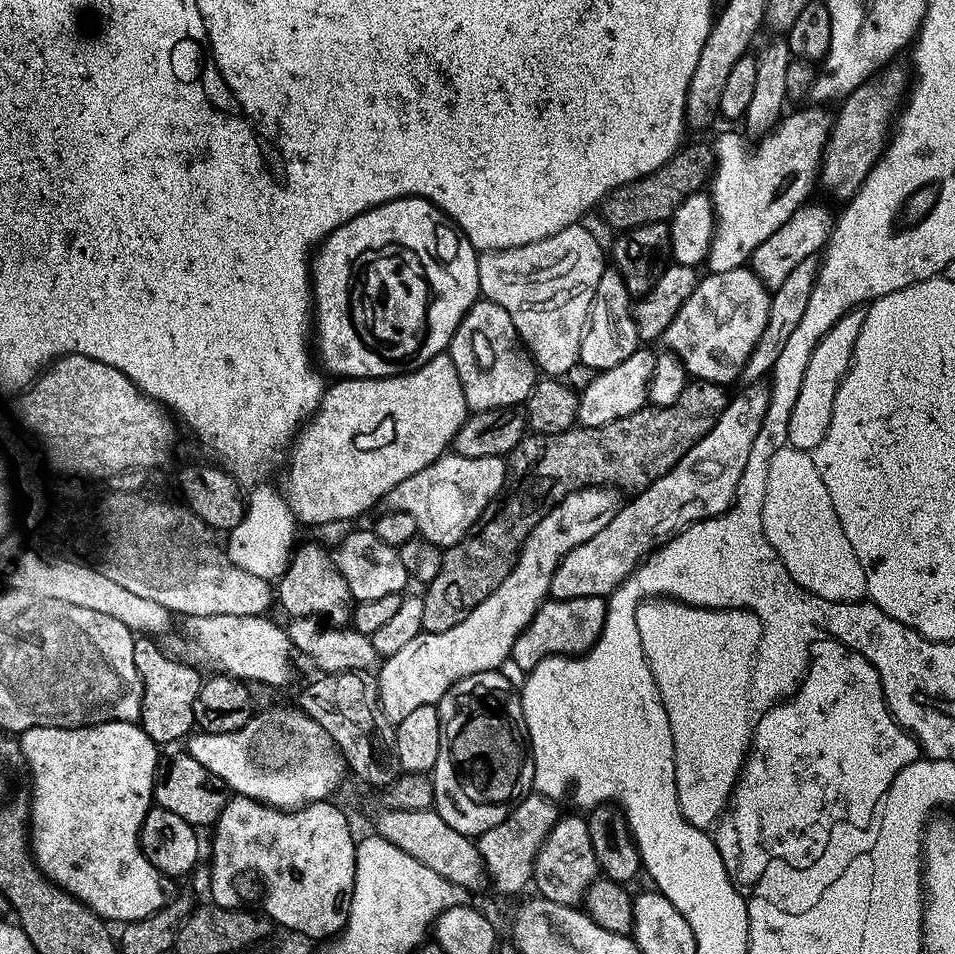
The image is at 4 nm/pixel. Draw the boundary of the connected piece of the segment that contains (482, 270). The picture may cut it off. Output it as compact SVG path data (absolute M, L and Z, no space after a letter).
M571 224L568 228L558 230L558 234L530 242L526 246L483 253L478 262L481 297L502 306L502 310L510 314L510 322L514 322L520 340L528 349L537 369L548 378L567 377L570 369L578 364L584 330L588 326L588 316L592 313L592 299L604 271L605 249L603 252L595 234L587 232L580 224Z

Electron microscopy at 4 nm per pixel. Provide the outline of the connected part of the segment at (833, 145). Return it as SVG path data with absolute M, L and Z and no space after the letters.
M896 66L885 67L875 78L866 81L862 86L858 86L858 90L844 97L839 105L840 113L835 113L832 131L828 133L828 145L824 147L818 180L822 188L824 184L825 190L833 192L840 202L851 200L859 192L860 184L880 161L889 143L894 117L910 84L907 71L904 73L902 69L892 67Z

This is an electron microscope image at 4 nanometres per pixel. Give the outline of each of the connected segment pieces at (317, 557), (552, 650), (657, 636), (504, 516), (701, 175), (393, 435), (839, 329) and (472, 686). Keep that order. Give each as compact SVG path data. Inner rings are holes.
M316 542L316 544L308 544L304 549L302 548L289 560L288 569L278 577L278 604L281 604L289 612L289 617L292 618L321 618L320 616L325 616L328 619L325 621L329 625L347 625L352 619L354 601L348 593L346 578L342 578L342 574L340 573L339 563L334 559L333 553L331 556L327 552L329 549L323 543Z
M579 596L569 600L545 600L532 621L518 634L512 647L512 659L527 674L547 656L578 656L589 652L598 642L606 622L607 599L603 596Z
M653 597L642 600L636 607L635 624L644 657L670 722L680 812L696 828L711 829L711 824L723 812L725 815L729 807L732 789L736 786L750 747L754 720L748 707L752 662L761 638L760 621L746 608L695 608L693 604L671 598Z
M693 379L665 408L645 406L601 428L573 426L543 439L536 434L525 435L506 460L512 493L503 497L504 508L497 510L493 520L485 519L475 535L469 534L443 549L444 561L428 589L422 592L424 631L450 630L474 606L490 598L515 566L530 530L559 500L579 488L593 486L615 486L625 493L637 494L666 475L702 437L710 434L730 399L729 393L724 392L727 391L719 384Z
M704 144L681 147L680 151L641 180L635 180L627 187L616 188L602 201L604 220L615 230L631 230L643 224L658 224L671 221L678 206L690 194L701 191L709 183L716 166L716 153Z
M447 354L430 358L421 368L398 376L375 376L369 380L340 378L332 383L325 387L320 405L300 429L286 456L288 477L282 492L301 525L339 525L342 520L352 520L370 511L398 482L406 482L406 478L445 455L470 415L456 363Z
M860 308L852 309L834 324L811 352L806 374L803 375L802 387L798 392L798 399L794 402L787 426L788 444L796 449L811 452L825 437L830 414L833 413L834 394L837 393L841 378L851 367L853 348L858 334L861 333L863 322L865 311Z
M498 670L462 678L452 687L450 696L456 699L456 709L446 716L440 730L438 762L430 773L433 805L443 822L462 835L478 838L505 820L533 787L534 762L528 743L528 727L517 689Z

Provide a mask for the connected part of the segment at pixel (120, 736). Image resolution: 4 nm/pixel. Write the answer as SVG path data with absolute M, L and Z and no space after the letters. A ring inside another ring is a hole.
M111 720L105 724L93 724L90 728L31 728L25 732L19 733L20 749L24 751L24 761L28 763L28 774L30 777L30 795L32 798L32 810L30 813L30 851L32 857L36 859L36 864L43 870L45 876L52 881L53 884L58 885L59 888L66 889L71 896L78 898L90 910L94 910L106 922L113 922L112 920L120 920L119 922L131 922L133 920L145 920L150 914L154 914L158 909L163 908L166 903L166 895L164 896L164 888L160 885L162 881L162 873L149 862L146 854L140 849L140 827L146 818L149 810L154 807L154 793L156 790L156 782L158 779L158 768L156 772L156 763L159 762L160 756L158 753L158 745L156 745L150 737L144 732L143 727L136 722L118 722Z

